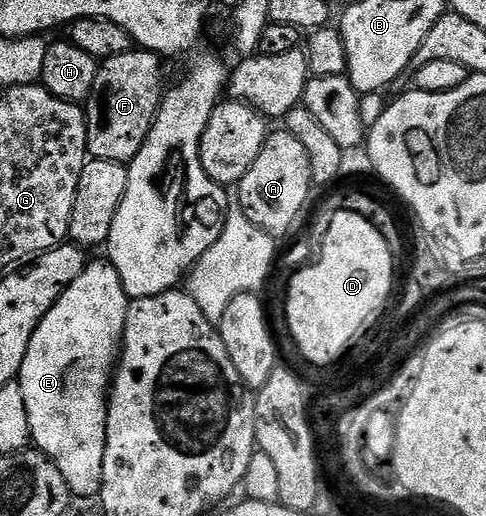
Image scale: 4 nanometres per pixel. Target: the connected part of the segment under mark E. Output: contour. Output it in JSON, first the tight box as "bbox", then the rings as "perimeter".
{"bbox":[17,261,130,499],"perimeter":[[[109,261],[87,262],[84,273],[64,289],[64,293],[52,305],[52,309],[40,321],[28,354],[18,374],[17,383],[24,393],[24,405],[28,409],[28,425],[33,446],[48,456],[60,469],[64,481],[68,481],[71,496],[90,499],[102,490],[104,477],[104,445],[106,444],[106,408],[112,376],[120,358],[122,334],[126,331],[126,311],[130,308],[120,273],[116,273]]]}

